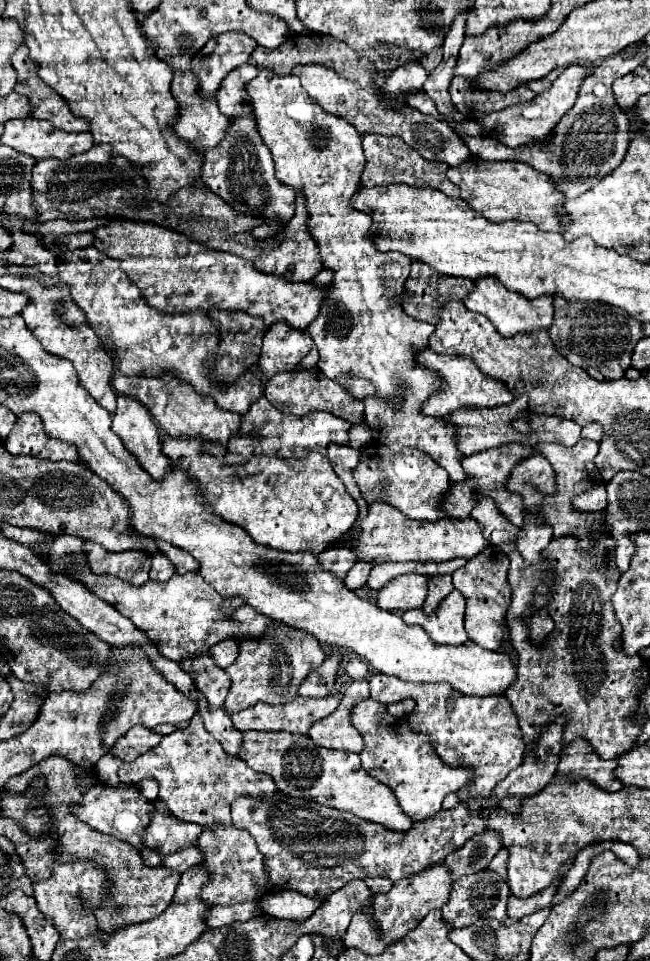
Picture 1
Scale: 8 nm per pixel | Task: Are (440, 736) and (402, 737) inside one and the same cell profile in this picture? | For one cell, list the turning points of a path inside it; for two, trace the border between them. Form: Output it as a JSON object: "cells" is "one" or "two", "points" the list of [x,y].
{"cells":"two","points":[[406,721],[409,729],[412,729],[415,733],[424,733],[428,736],[430,744],[436,749],[439,759],[445,765],[454,768],[466,767]]}

